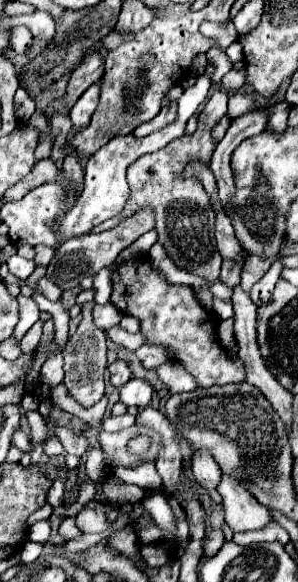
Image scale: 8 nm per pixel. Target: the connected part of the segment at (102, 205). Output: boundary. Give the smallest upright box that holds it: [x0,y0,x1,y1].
[57,75,211,239]

